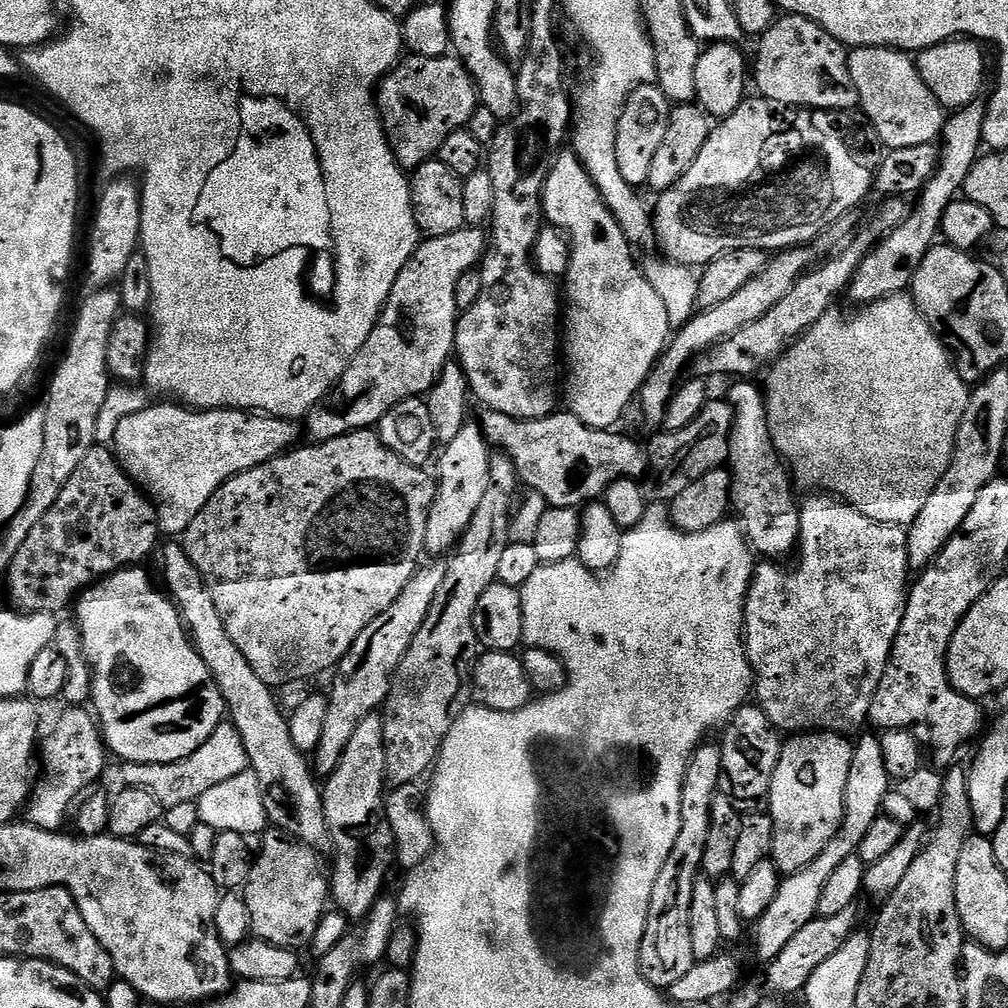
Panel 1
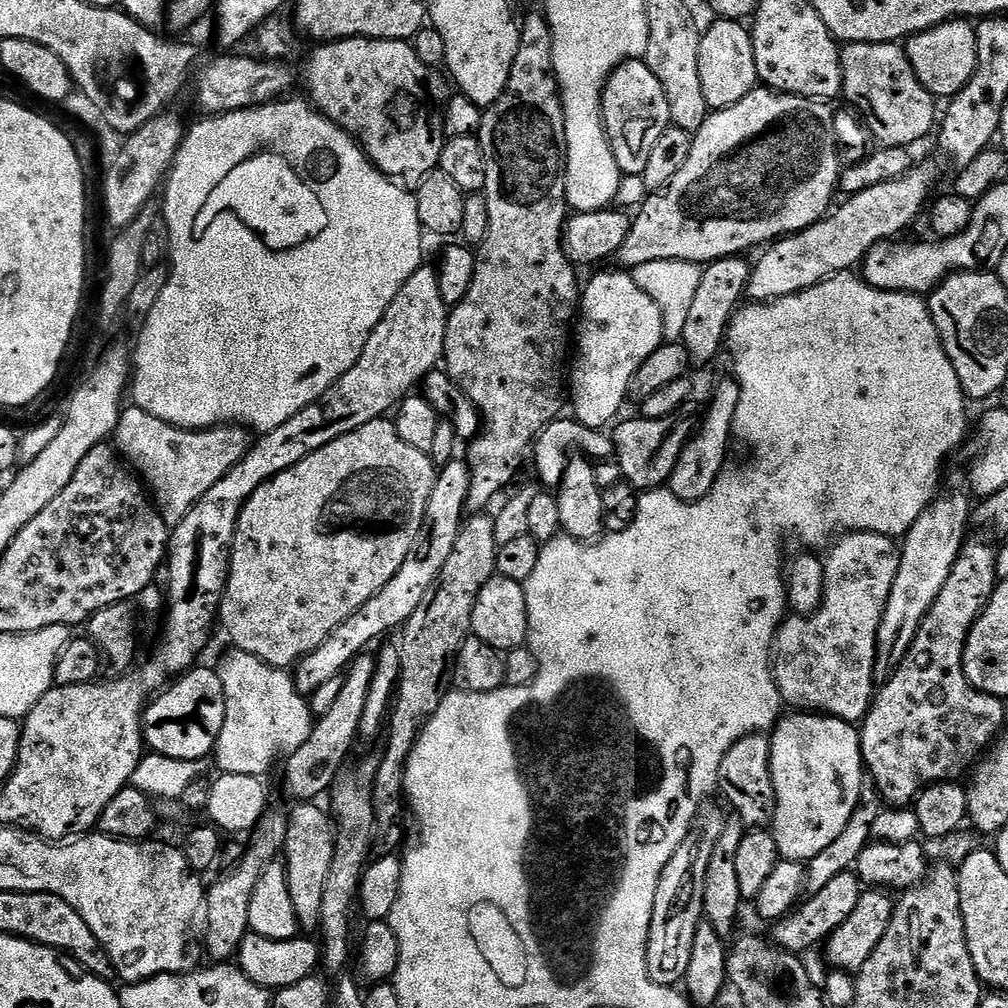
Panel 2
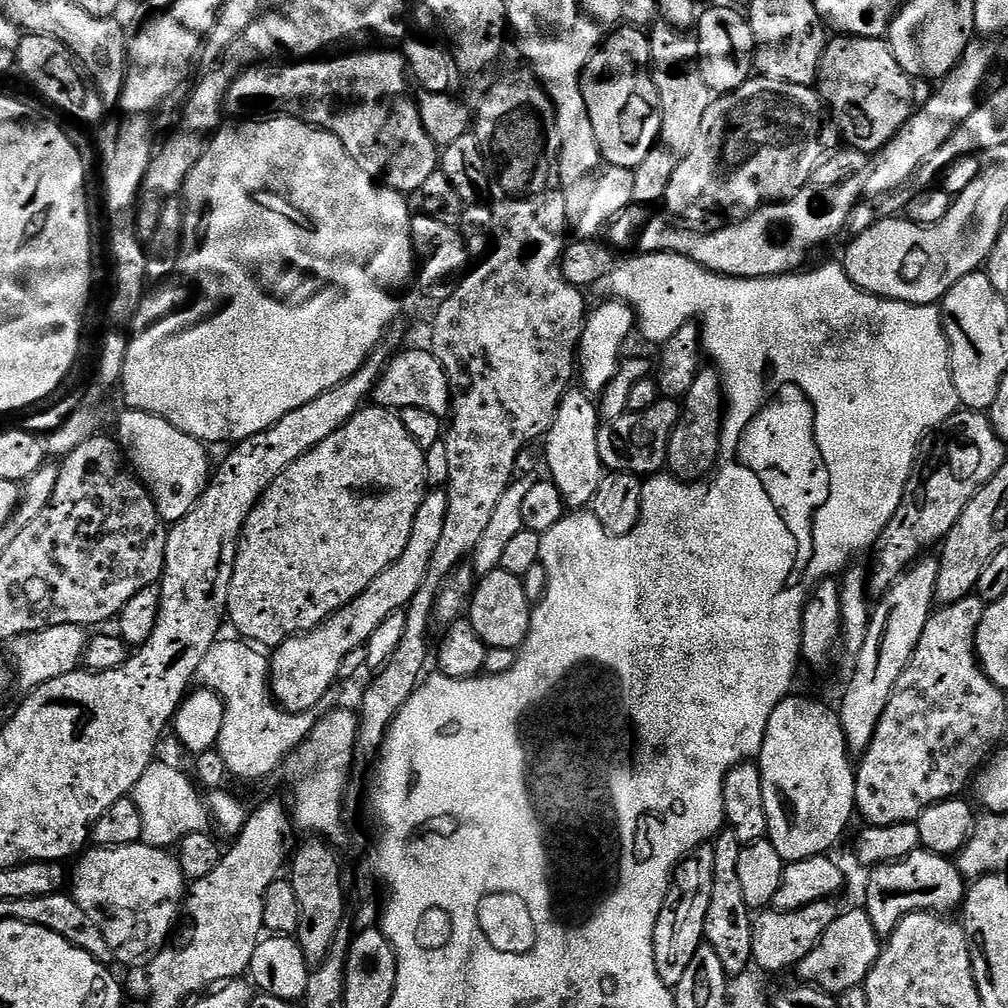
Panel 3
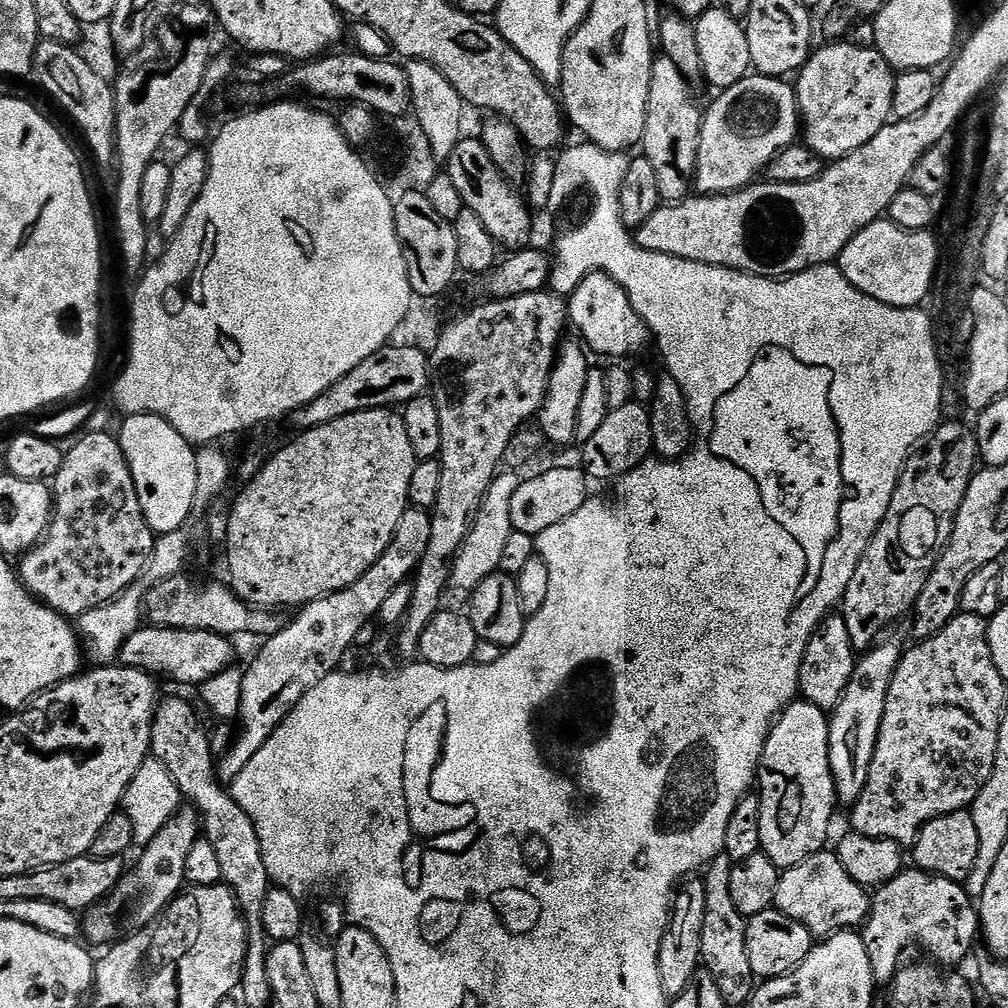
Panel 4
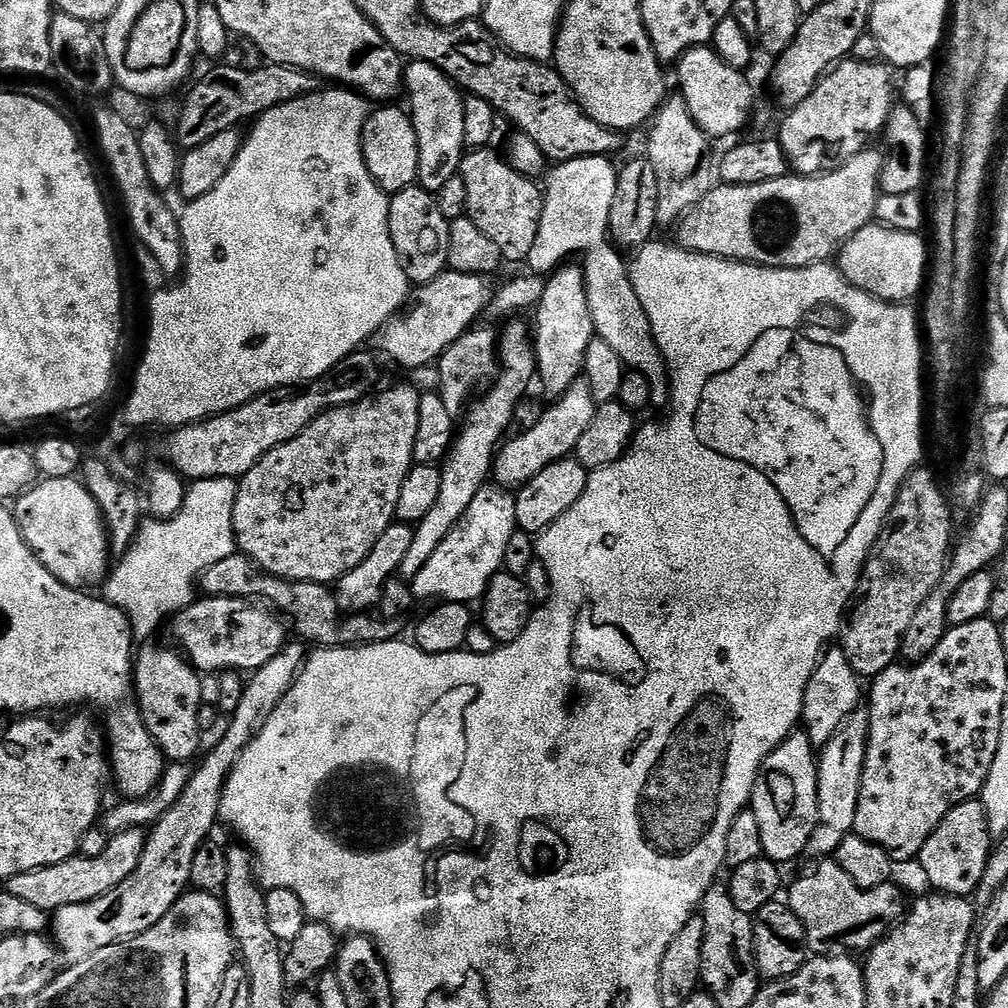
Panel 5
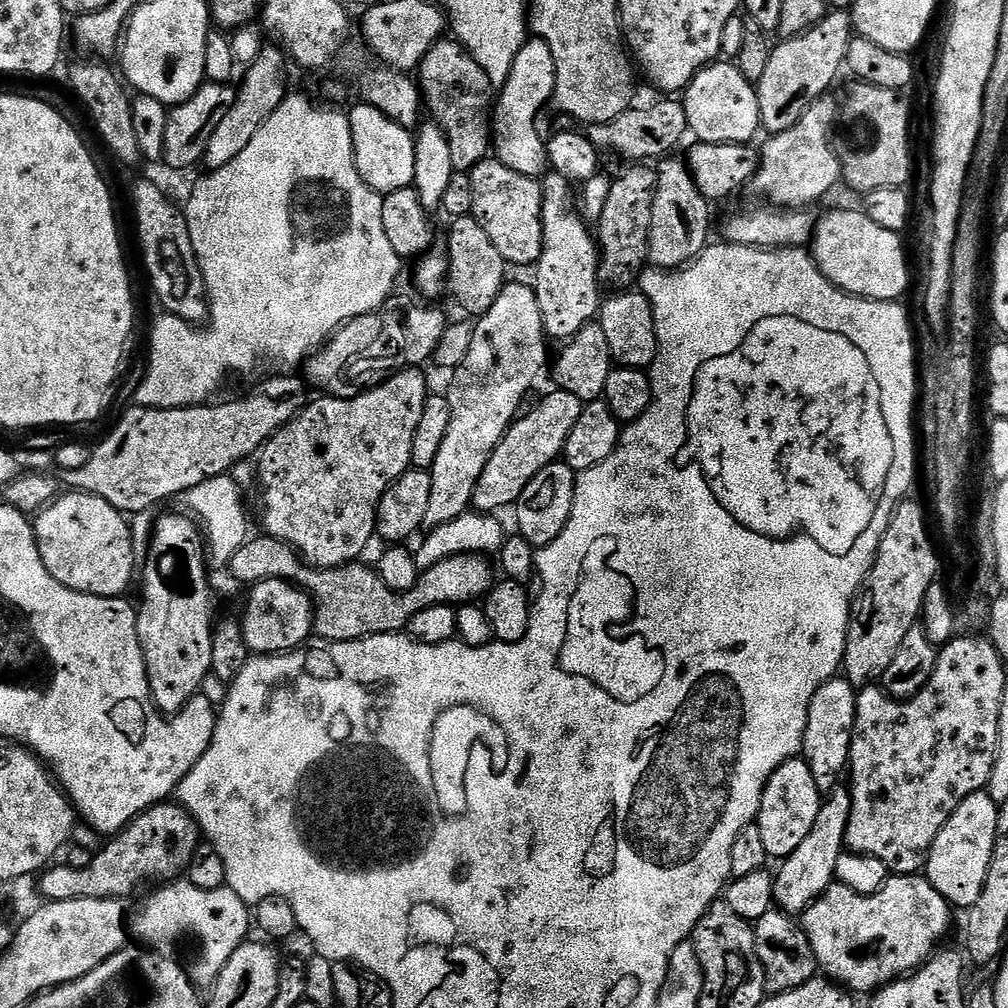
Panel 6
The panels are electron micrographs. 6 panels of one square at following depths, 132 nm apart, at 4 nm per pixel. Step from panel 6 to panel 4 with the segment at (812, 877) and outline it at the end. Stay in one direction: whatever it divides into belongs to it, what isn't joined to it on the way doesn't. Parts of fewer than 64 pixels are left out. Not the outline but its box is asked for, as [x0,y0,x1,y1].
[828,639,902,805]

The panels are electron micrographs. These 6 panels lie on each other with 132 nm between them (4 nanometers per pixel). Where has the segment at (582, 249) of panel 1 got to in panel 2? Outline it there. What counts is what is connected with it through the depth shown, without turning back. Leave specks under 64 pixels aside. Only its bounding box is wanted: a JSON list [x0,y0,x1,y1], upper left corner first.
[570,271,666,429]

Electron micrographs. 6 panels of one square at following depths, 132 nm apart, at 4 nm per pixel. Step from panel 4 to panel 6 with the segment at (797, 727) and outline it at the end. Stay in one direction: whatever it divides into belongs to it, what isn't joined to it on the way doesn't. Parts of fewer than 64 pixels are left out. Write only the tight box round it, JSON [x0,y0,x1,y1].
[758,758,822,858]

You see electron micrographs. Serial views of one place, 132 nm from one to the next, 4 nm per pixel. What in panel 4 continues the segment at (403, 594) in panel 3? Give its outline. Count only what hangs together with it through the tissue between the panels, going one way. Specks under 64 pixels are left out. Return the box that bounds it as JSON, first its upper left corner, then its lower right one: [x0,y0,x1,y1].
[218,507,431,786]

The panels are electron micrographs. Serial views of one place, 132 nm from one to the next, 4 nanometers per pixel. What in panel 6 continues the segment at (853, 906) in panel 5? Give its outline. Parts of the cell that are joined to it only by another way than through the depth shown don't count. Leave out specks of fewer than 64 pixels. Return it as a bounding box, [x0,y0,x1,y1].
[802,874,953,994]

